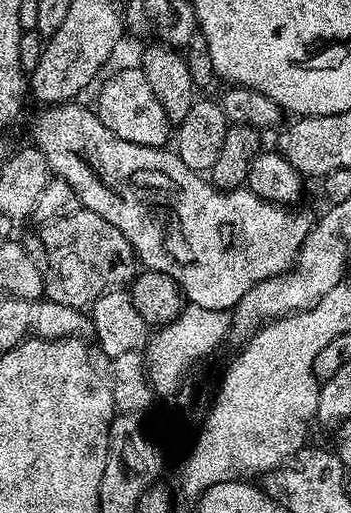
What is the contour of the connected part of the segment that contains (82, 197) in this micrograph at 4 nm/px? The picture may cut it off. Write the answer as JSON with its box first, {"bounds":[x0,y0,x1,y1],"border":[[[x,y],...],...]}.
{"bounds":[32,103,311,311],"border":[[[81,103],[42,108],[42,113],[33,121],[32,144],[47,159],[50,170],[75,187],[77,200],[84,208],[95,211],[95,215],[107,219],[111,227],[123,231],[145,269],[171,275],[171,279],[177,281],[189,305],[232,311],[251,287],[293,268],[303,239],[309,234],[311,217],[309,221],[305,213],[289,213],[293,211],[264,201],[248,187],[219,189],[198,170],[187,167],[177,152],[127,143],[127,139],[119,139],[115,131],[107,131],[92,108],[84,109],[77,104]]]}

